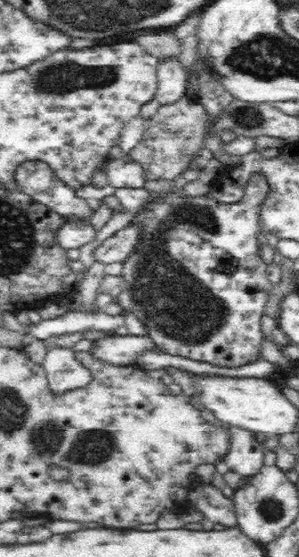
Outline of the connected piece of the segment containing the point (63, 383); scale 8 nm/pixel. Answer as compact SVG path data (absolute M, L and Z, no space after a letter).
M55 347L45 353L42 364L49 389L54 394L63 394L67 390L83 388L91 382L91 374L81 362L75 359L75 352L65 347Z

